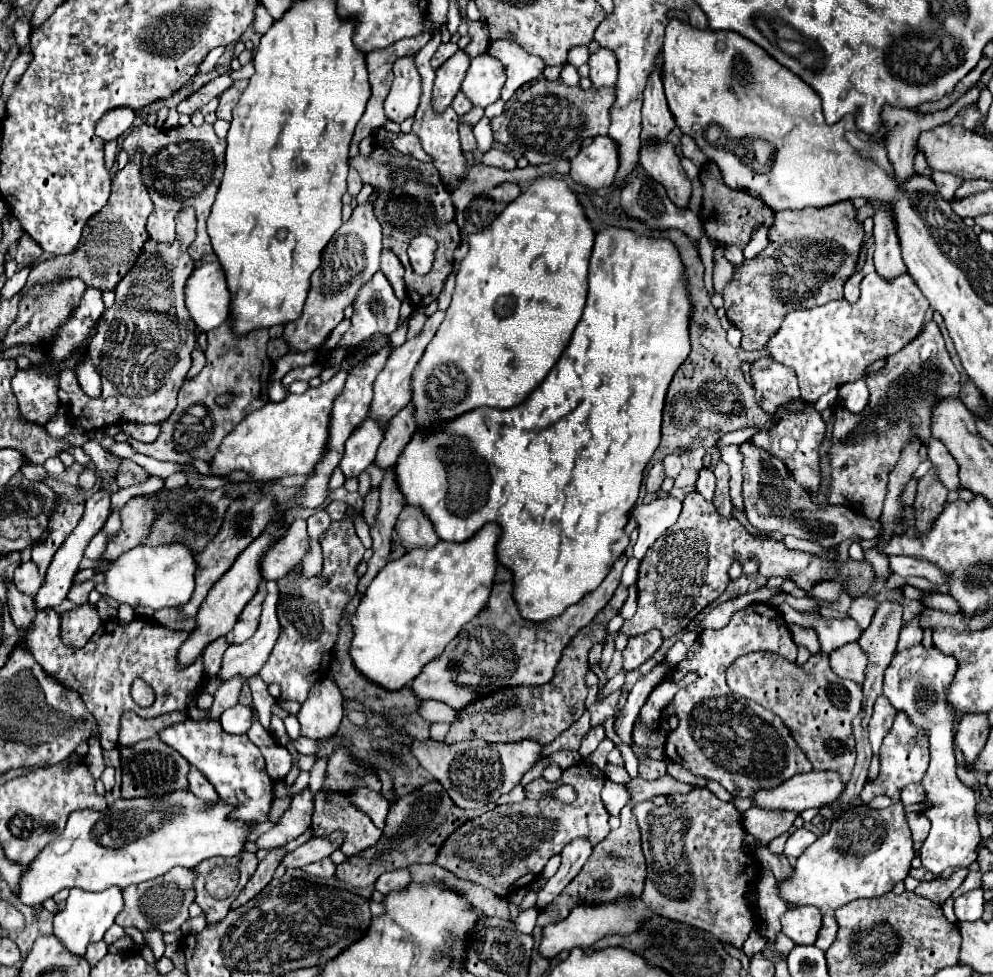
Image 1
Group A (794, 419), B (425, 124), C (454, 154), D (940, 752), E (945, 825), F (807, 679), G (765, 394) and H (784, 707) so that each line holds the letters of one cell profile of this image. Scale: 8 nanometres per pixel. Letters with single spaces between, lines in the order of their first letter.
A
B C
D E
F H
G

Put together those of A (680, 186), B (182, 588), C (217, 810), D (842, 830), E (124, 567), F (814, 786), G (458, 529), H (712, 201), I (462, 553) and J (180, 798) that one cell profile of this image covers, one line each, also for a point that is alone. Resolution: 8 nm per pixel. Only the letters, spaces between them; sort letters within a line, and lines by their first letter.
A
B E
C J
D
F
G
H
I

